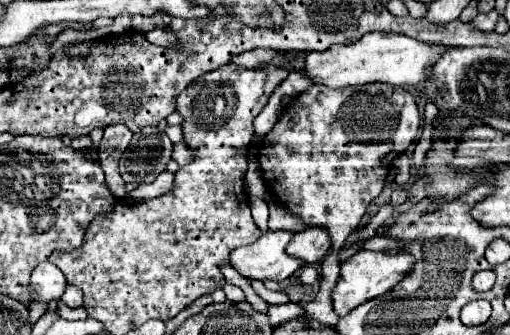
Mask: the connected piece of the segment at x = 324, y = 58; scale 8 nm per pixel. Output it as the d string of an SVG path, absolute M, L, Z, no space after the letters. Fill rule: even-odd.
M367 33L357 43L331 45L331 49L307 53L303 73L313 83L321 83L331 89L343 89L349 85L363 85L363 83L377 83L377 81L389 83L389 85L417 85L425 81L431 65L445 51L447 49L441 45L427 45L403 35Z

